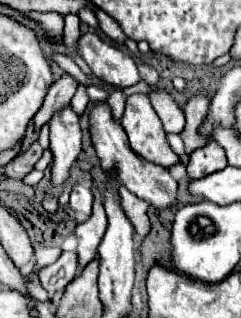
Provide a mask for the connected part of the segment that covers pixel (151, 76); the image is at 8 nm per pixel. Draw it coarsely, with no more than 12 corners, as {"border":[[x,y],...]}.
{"border":[[138,63],[142,79],[150,87],[160,83],[152,65]]}

